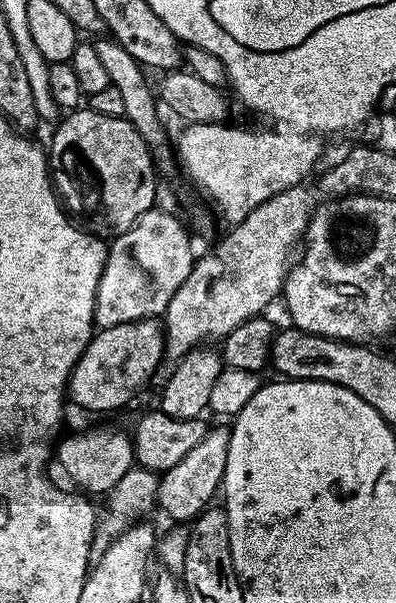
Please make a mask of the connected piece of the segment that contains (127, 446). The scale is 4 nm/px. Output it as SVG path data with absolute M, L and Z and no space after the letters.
M88 430L85 434L74 435L73 438L62 438L59 439L60 447L54 450L51 473L64 473L65 480L69 482L67 485L85 495L107 495L134 465L132 439L125 431L123 434L120 430Z

